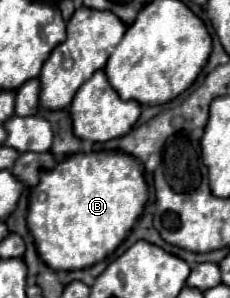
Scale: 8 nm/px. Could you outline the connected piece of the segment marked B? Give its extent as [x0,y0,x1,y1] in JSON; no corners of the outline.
[27,152,147,270]

